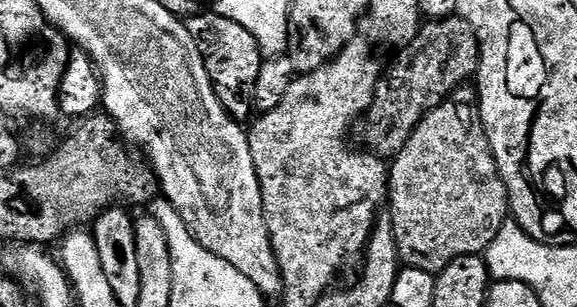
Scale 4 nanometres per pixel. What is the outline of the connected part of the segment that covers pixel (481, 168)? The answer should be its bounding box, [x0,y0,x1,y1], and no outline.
[387,87,510,275]

